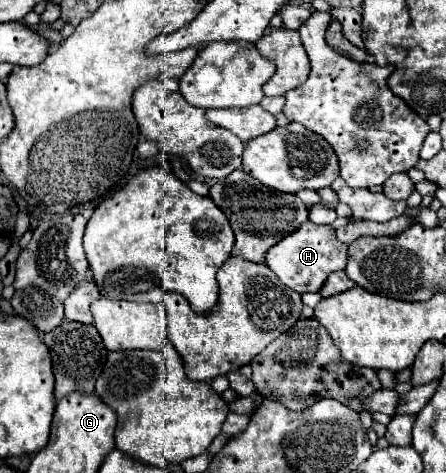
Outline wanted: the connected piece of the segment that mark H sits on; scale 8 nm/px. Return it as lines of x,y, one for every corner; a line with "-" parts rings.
305,222
299,226
293,234
277,242
277,246
271,246
265,254
267,266
277,274
285,286
293,288
295,292
317,292
327,276
337,270
345,270
347,266
347,244
339,242
335,236
335,230
329,226
317,226
313,222

